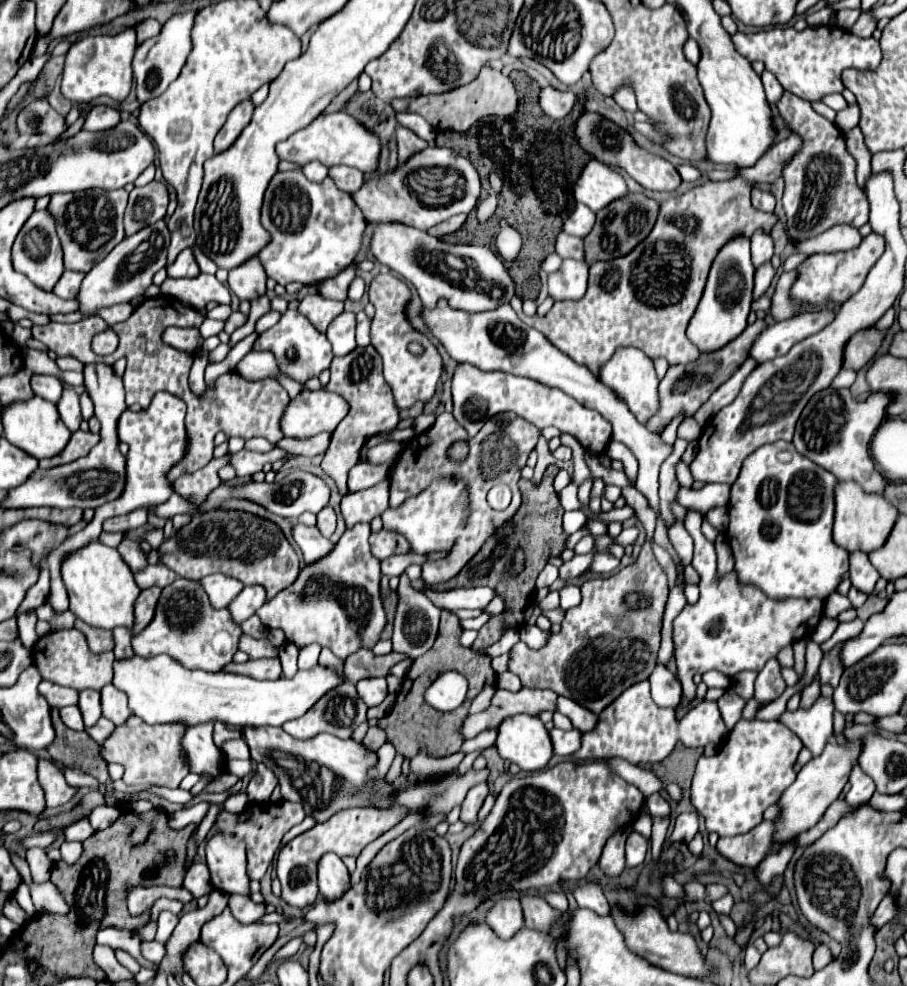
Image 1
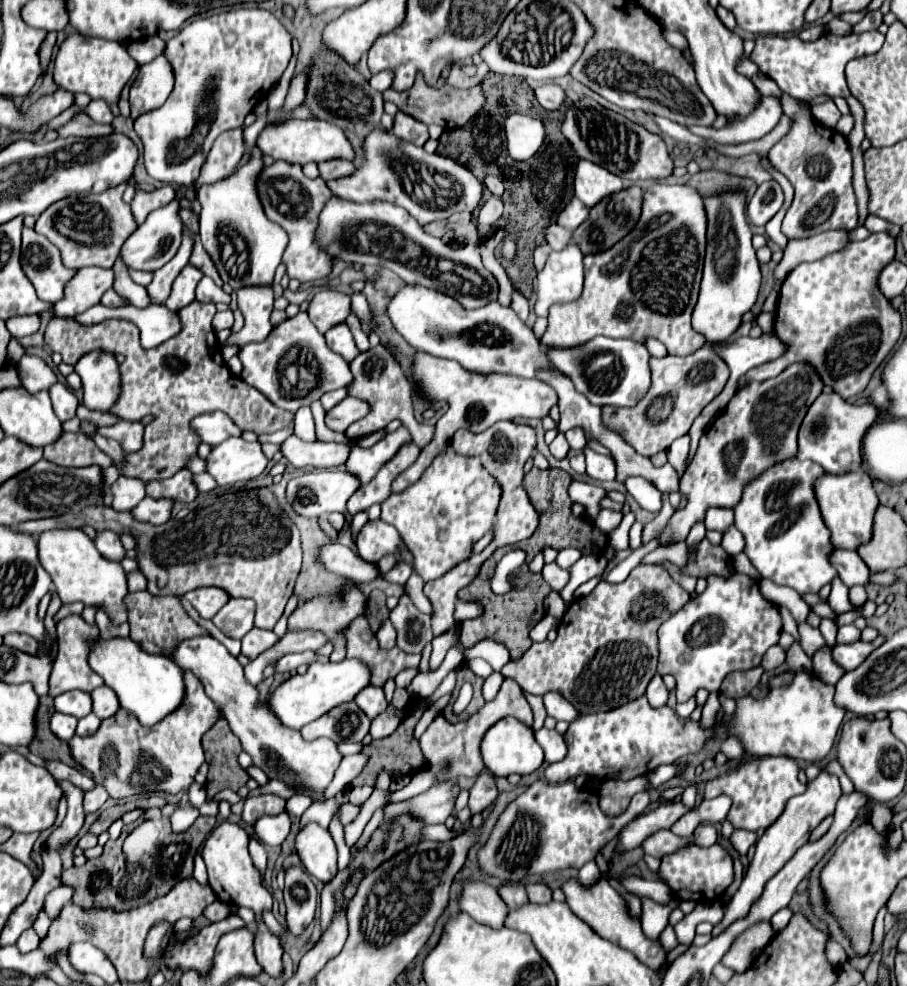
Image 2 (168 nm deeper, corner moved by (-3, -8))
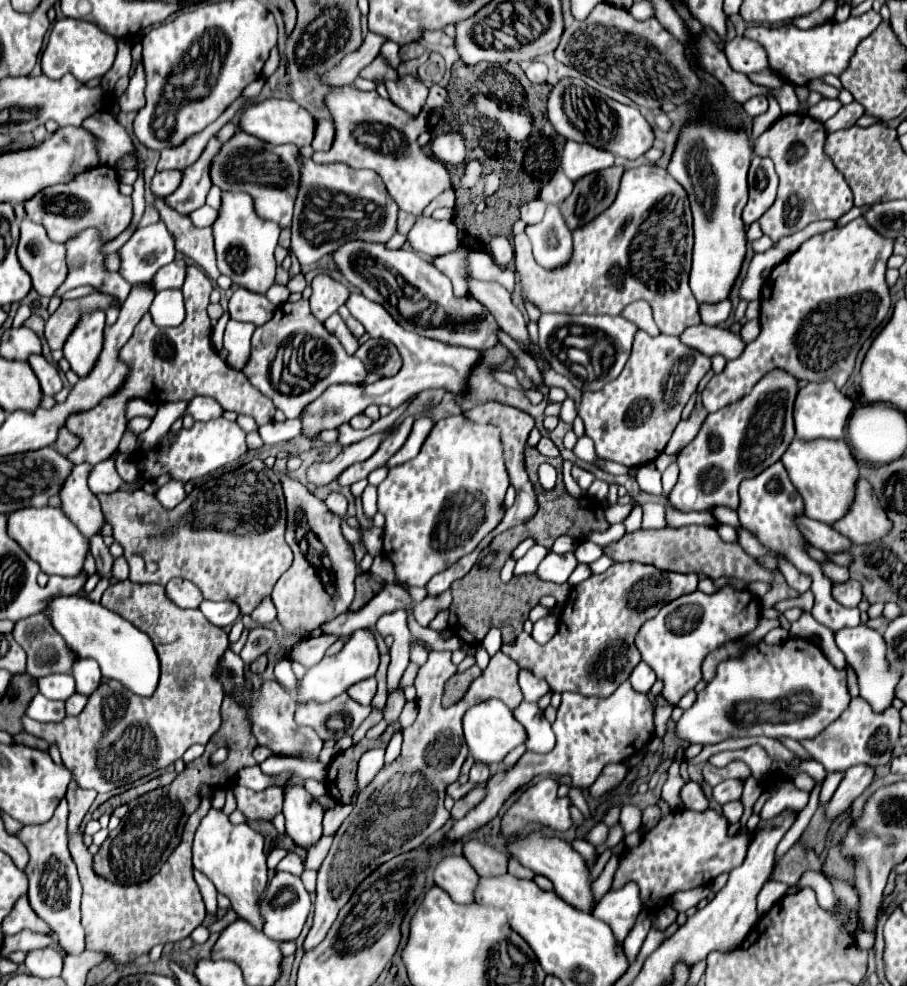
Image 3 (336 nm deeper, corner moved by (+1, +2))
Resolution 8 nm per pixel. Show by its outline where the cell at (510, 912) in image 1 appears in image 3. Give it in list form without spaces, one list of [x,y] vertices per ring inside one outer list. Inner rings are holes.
[[[450,856],[438,864],[434,870],[436,884],[450,894],[450,898],[458,904],[474,904],[474,892],[478,888],[480,876],[470,866],[464,856]]]

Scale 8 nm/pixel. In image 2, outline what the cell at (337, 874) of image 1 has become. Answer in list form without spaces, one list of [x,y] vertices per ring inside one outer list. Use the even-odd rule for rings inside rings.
[[[316,822],[306,824],[296,834],[296,854],[306,872],[320,882],[330,882],[336,876],[336,844],[330,832]]]

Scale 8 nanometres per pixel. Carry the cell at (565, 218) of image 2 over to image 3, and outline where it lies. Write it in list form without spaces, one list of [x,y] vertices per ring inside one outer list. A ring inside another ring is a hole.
[[[560,170],[560,172],[556,172],[556,176],[540,190],[540,196],[542,196],[542,200],[544,200],[546,204],[558,206],[558,204],[562,204],[562,202],[572,194],[572,190],[574,190],[574,182],[570,182],[570,180],[564,176],[564,172]]]

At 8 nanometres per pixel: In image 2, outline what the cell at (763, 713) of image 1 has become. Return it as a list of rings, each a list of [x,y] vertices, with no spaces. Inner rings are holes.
[[[724,740],[722,742],[722,748],[720,748],[720,752],[728,758],[728,760],[734,760],[734,758],[738,758],[738,756],[742,756],[744,754],[744,748],[738,744],[738,740]]]

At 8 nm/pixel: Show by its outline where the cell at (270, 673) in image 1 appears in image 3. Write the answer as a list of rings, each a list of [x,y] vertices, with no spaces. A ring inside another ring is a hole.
[[[322,634],[322,636],[318,636],[318,638],[308,638],[308,640],[304,640],[304,642],[294,644],[294,646],[288,650],[288,658],[290,658],[290,660],[298,660],[298,662],[304,664],[304,666],[316,664],[316,662],[324,656],[326,648],[328,648],[332,642],[336,642],[336,640],[338,640],[338,636],[326,636],[326,634]]]

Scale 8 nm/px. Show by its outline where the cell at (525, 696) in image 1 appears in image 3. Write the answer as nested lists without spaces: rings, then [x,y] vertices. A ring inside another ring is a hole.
[[[444,650],[444,652],[430,652],[426,664],[420,668],[420,672],[416,676],[416,682],[414,682],[414,686],[418,690],[418,696],[416,696],[418,718],[416,718],[416,722],[410,728],[404,728],[404,732],[402,732],[404,734],[404,744],[402,744],[400,758],[392,766],[384,766],[380,770],[380,774],[370,782],[370,786],[364,792],[360,792],[358,802],[356,802],[352,814],[338,828],[338,832],[334,836],[334,842],[332,842],[332,848],[330,848],[326,860],[322,862],[322,866],[318,870],[316,900],[314,900],[314,926],[310,928],[310,932],[308,932],[306,940],[304,940],[304,952],[316,948],[326,938],[326,934],[332,928],[340,908],[350,900],[352,892],[358,888],[358,884],[370,872],[374,872],[380,864],[388,862],[390,858],[394,858],[394,856],[398,856],[402,852],[418,848],[436,830],[440,830],[446,824],[446,820],[450,818],[450,812],[444,808],[446,784],[452,782],[452,780],[458,780],[460,768],[462,768],[464,760],[468,758],[468,748],[466,748],[464,732],[462,732],[462,718],[464,718],[466,710],[476,706],[476,704],[480,704],[480,702],[486,702],[490,698],[498,698],[510,710],[516,710],[520,706],[520,702],[524,700],[522,698],[522,690],[518,686],[518,672],[520,672],[518,664],[512,662],[512,658],[508,658],[502,652],[498,652],[496,656],[490,658],[488,668],[470,684],[466,696],[458,704],[444,708],[440,700],[442,700],[444,684],[450,678],[450,670],[456,670],[456,666],[450,662],[450,652],[448,650]]]

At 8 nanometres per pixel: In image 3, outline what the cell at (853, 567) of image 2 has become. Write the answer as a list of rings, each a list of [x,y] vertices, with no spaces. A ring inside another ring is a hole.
[[[808,516],[798,518],[798,528],[814,548],[818,548],[822,552],[828,552],[828,554],[848,552],[850,546],[852,546],[852,542],[844,540],[844,536],[840,536],[840,532],[836,532],[832,526],[810,520]]]

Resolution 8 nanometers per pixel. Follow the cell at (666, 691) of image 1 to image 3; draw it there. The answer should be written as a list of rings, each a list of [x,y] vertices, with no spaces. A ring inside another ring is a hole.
[[[640,662],[640,664],[634,668],[630,682],[632,682],[632,686],[636,688],[636,692],[644,692],[644,694],[648,694],[650,688],[654,686],[654,682],[656,682],[656,674],[652,672],[652,668],[650,668],[648,664]]]

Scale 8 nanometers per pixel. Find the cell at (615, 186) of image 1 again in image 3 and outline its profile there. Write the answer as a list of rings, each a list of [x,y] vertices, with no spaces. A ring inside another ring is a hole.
[[[566,142],[562,152],[562,170],[572,180],[578,182],[580,178],[606,170],[614,166],[614,158],[610,152],[596,150],[590,144],[578,144],[578,142]]]

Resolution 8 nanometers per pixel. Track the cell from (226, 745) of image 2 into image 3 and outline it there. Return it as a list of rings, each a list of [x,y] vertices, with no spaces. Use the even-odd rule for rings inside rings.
[[[224,700],[222,706],[222,726],[220,730],[210,738],[206,744],[206,752],[186,766],[182,774],[174,778],[172,784],[158,788],[154,792],[148,792],[146,796],[137,798],[130,804],[130,814],[120,822],[116,830],[112,830],[106,838],[106,842],[100,846],[98,854],[94,856],[94,872],[106,880],[114,880],[122,886],[134,886],[148,882],[160,866],[168,860],[172,850],[182,840],[182,830],[188,820],[188,816],[200,806],[200,800],[196,796],[200,784],[228,784],[232,776],[236,776],[242,768],[258,764],[252,758],[252,750],[256,748],[256,738],[248,730],[248,720],[244,720],[244,712],[232,704],[232,700]],[[222,746],[230,746],[230,756],[222,764],[210,764],[212,752],[216,752]]]

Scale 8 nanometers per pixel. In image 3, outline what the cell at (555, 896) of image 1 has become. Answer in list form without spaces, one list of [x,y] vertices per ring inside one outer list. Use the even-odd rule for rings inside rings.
[[[510,858],[510,862],[508,862],[508,874],[512,874],[512,876],[516,876],[516,878],[524,878],[524,880],[534,880],[534,872],[532,870],[528,870],[528,868],[524,868],[518,860],[514,860],[514,858]]]

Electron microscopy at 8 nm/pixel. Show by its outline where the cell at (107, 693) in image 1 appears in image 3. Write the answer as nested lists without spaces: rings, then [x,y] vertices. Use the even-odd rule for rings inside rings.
[[[76,660],[72,666],[72,676],[76,680],[76,692],[84,696],[92,696],[96,688],[102,684],[102,672],[94,660]]]

